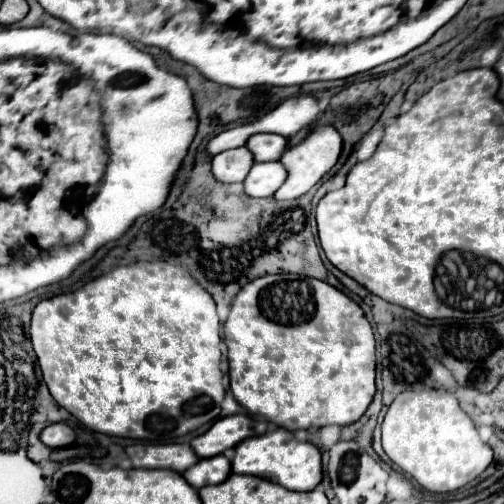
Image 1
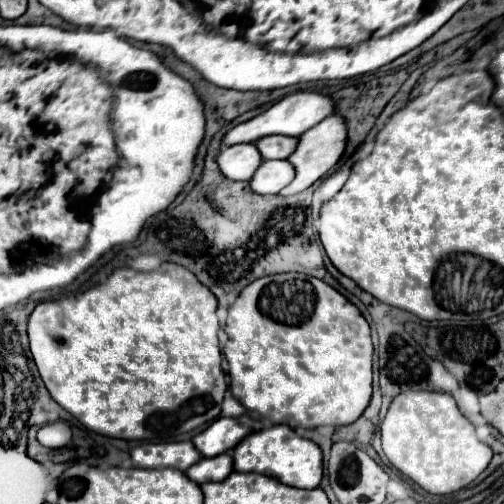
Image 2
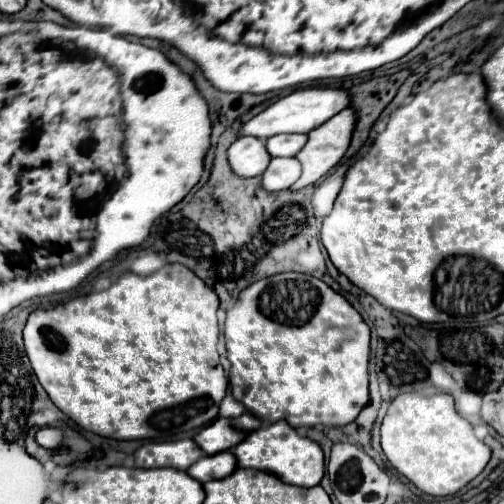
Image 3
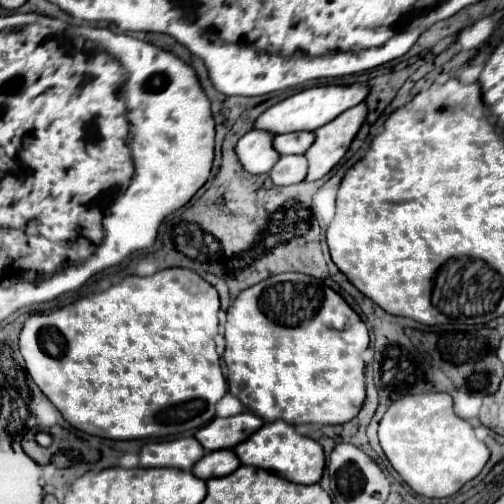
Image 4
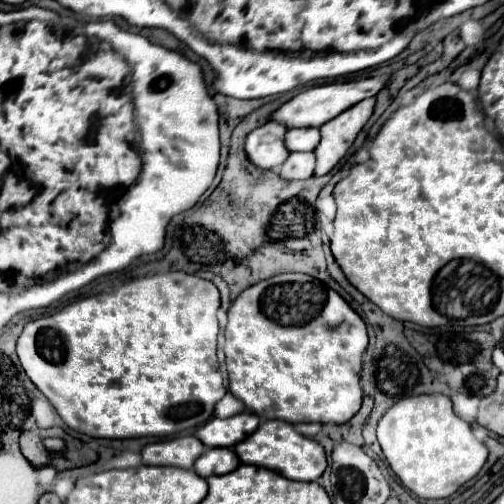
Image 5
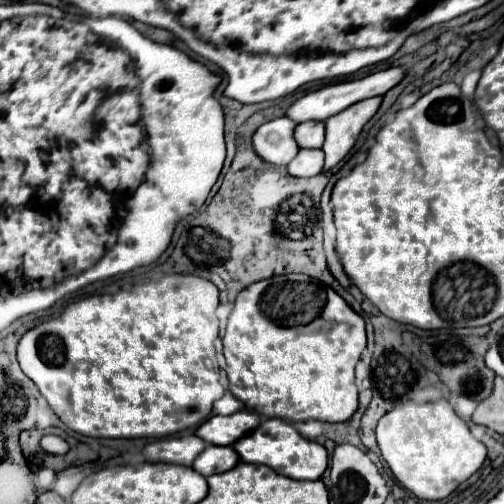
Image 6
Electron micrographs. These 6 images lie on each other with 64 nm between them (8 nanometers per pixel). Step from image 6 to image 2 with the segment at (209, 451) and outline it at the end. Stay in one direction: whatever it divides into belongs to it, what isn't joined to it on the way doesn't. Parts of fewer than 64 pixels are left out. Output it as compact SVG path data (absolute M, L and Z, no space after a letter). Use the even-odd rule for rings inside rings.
M228 454L214 456L214 458L202 458L194 466L186 470L186 476L194 480L196 484L204 482L220 482L232 472L232 458Z

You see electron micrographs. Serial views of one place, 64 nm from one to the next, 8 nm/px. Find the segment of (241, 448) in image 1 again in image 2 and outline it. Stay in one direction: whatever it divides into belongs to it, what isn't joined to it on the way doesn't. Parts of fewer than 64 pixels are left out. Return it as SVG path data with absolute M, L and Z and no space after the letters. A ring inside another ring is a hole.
M276 424L246 436L234 448L234 470L258 472L294 488L316 488L322 480L322 450L316 442L300 438L290 426Z

